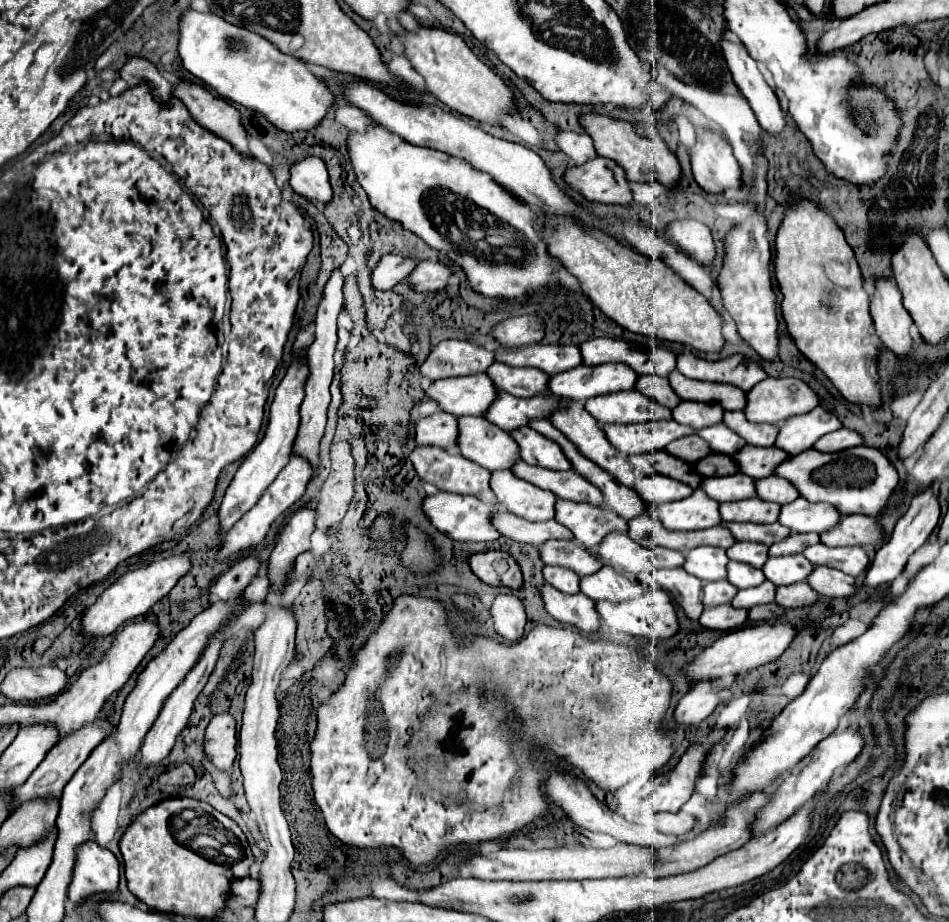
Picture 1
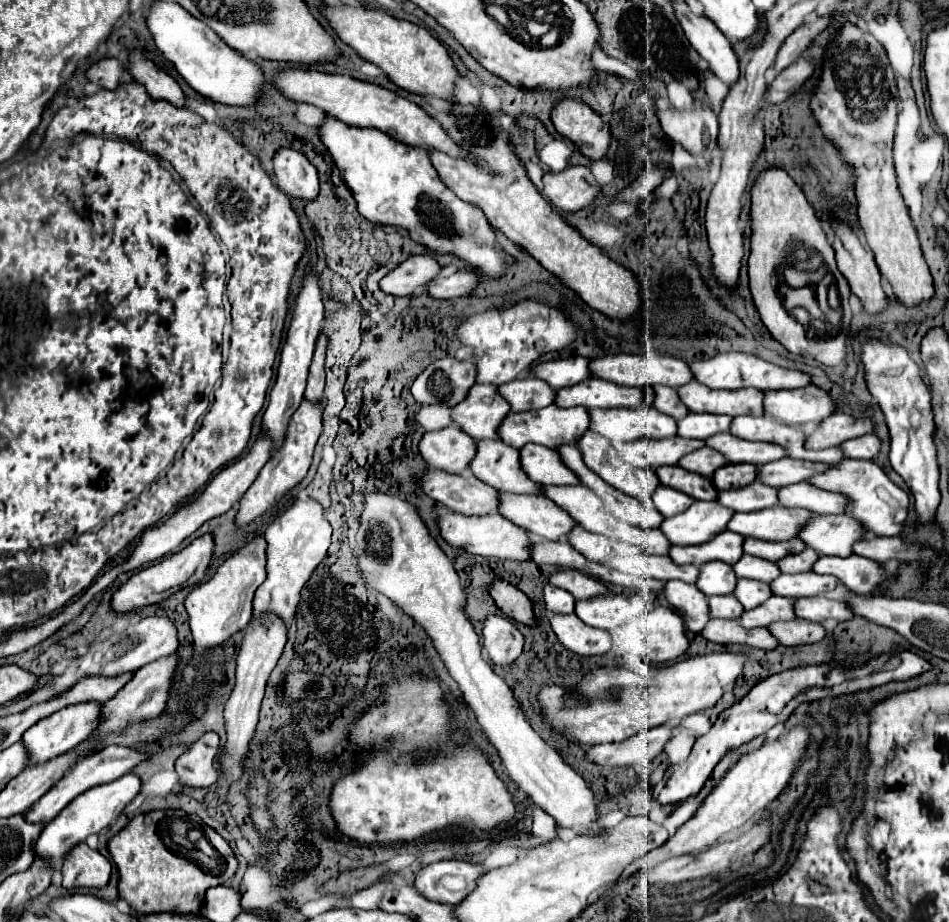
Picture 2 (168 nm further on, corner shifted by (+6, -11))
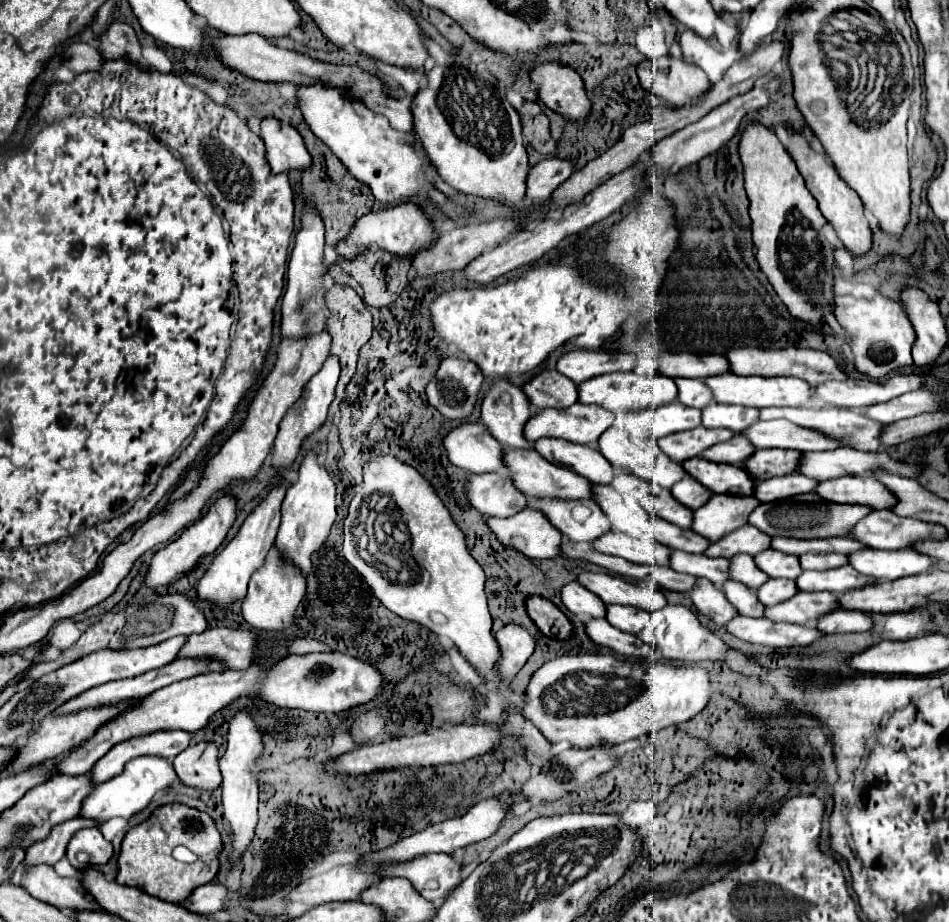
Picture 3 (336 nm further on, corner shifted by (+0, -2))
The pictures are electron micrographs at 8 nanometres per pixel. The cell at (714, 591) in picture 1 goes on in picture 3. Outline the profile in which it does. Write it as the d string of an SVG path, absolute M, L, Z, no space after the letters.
M728 580L728 582L722 586L722 592L724 592L724 596L728 598L728 602L738 610L738 614L742 614L742 616L754 616L754 618L760 618L760 616L762 616L764 606L758 602L754 590L746 588L746 586L740 584L740 582Z

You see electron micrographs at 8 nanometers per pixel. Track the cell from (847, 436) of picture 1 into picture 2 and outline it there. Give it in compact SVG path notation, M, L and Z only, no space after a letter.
M870 433L842 443L842 451L846 453L846 457L852 457L852 459L872 459L878 455L880 443L882 441L874 433Z

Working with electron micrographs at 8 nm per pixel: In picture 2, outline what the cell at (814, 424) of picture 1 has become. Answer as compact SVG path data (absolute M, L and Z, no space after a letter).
M836 413L830 415L820 423L820 427L808 435L806 447L810 449L826 449L826 447L836 447L842 445L848 439L872 433L876 427L872 417L854 417L846 413Z

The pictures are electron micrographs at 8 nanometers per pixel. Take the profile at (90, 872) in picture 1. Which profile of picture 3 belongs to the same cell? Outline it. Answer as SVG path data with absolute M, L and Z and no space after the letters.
M98 828L78 830L66 846L66 856L72 866L76 866L76 854L88 852L92 856L92 864L100 866L112 858L112 844L100 834Z

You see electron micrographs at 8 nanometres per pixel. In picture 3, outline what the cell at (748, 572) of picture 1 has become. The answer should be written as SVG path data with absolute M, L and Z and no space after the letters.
M770 578L756 590L756 596L764 606L772 606L772 604L778 604L782 600L792 598L796 592L798 592L798 588L796 588L794 580Z

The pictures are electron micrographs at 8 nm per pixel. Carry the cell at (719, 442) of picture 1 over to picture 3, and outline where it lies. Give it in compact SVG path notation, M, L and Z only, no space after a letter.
M770 420L770 422L756 422L752 428L742 432L754 448L784 448L784 450L834 450L840 448L840 442L828 440L822 432L808 430L788 420Z

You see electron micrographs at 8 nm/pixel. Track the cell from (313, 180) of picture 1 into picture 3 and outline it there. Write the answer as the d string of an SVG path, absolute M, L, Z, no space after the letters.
M266 118L262 120L262 140L266 144L266 156L268 156L268 164L272 168L274 174L280 172L290 172L290 170L298 170L304 172L304 168L312 166L312 156L304 146L302 136L296 132L296 128L292 126L284 126L282 122L278 122L276 118Z

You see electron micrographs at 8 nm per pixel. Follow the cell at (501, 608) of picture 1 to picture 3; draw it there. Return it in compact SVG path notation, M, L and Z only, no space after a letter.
M504 624L504 628L494 632L494 638L500 646L500 664L498 670L504 680L512 680L514 674L526 664L534 652L534 638L520 624Z

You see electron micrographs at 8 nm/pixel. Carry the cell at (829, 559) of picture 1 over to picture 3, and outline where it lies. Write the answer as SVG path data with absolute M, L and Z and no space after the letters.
M856 550L848 554L848 564L864 576L876 580L898 580L932 568L932 558L914 550Z

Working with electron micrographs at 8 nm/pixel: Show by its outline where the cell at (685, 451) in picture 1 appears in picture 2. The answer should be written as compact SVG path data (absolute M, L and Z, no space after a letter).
M702 447L694 453L688 453L686 457L682 457L682 463L678 463L680 467L684 467L686 471L694 471L698 475L704 475L704 477L712 477L716 469L728 465L726 457L722 453L718 453L716 449L710 449L710 447Z

